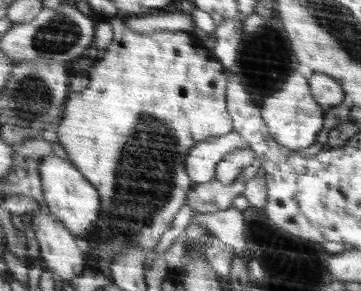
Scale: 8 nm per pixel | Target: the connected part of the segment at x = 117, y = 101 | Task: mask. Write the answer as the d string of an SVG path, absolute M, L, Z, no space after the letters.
M106 18L106 21L113 27L111 44L105 48L103 58L88 69L87 75L91 76L91 80L89 80L87 90L71 92L70 98L66 102L66 114L58 126L57 138L57 142L63 146L65 153L69 155L69 161L79 169L79 172L82 172L82 175L88 181L91 181L91 184L95 185L95 188L101 194L102 216L98 220L97 226L94 227L94 232L91 232L91 239L83 240L81 238L78 242L86 253L88 267L102 272L108 272L109 267L115 260L115 255L119 255L119 251L123 253L123 251L130 250L130 248L153 249L153 246L159 242L161 234L165 230L169 230L171 218L175 216L175 212L188 201L191 179L186 170L186 156L190 154L191 147L195 146L195 143L203 142L205 139L215 139L234 131L229 106L226 104L228 81L225 66L214 56L213 51L204 46L199 37L187 31L169 30L161 30L152 34L140 34L129 28L128 22L126 24L125 20L121 20L121 18L111 18L111 20Z

